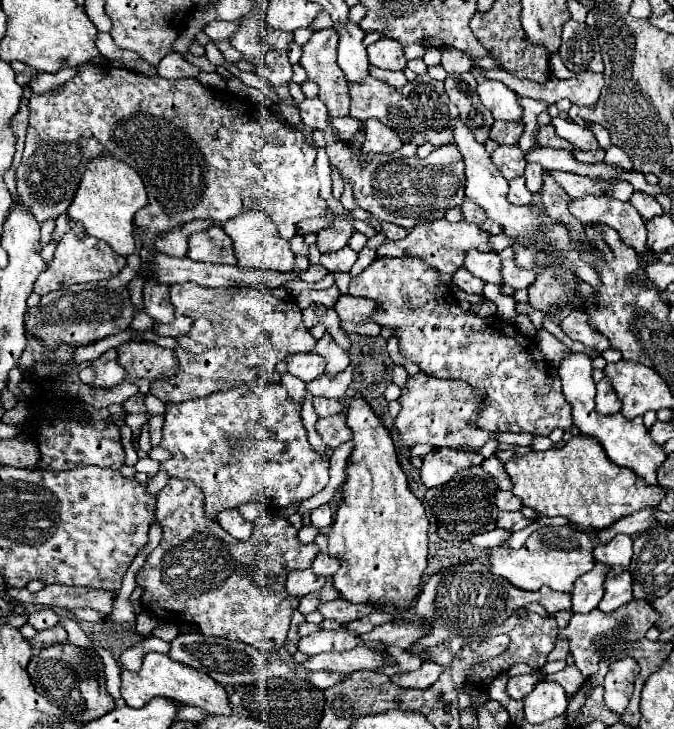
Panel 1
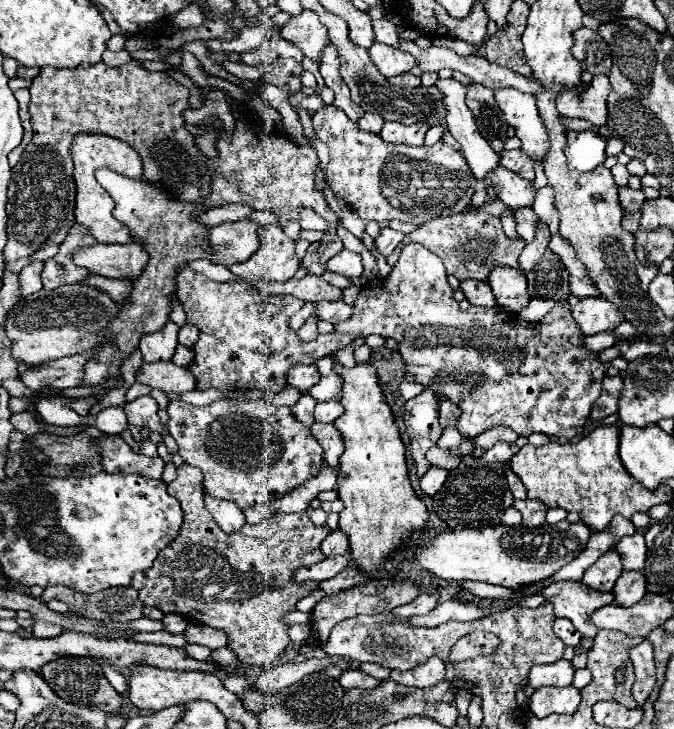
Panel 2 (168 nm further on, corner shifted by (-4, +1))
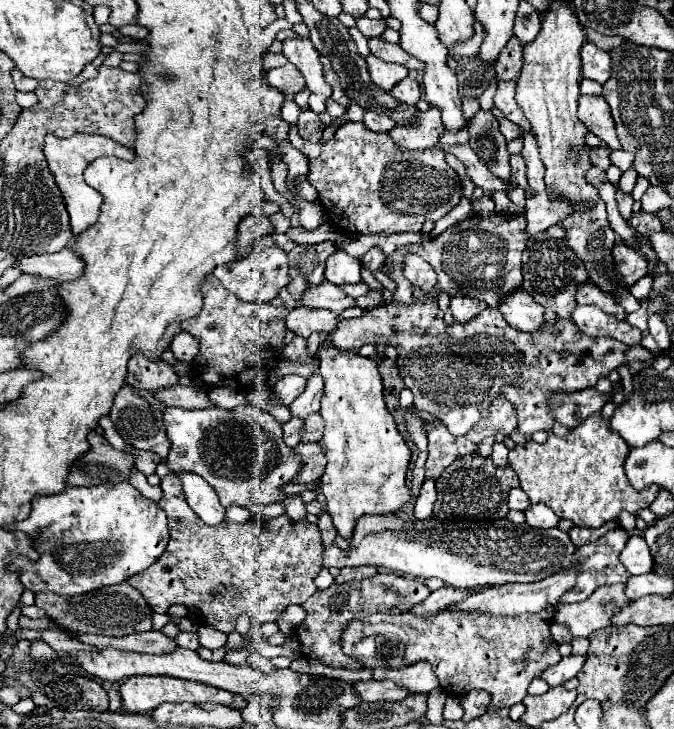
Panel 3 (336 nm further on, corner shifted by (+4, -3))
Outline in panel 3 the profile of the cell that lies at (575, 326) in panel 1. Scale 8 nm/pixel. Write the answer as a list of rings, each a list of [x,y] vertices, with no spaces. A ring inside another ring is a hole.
[[[576,305],[572,311],[572,321],[584,331],[586,335],[602,335],[622,341],[624,345],[638,345],[642,339],[640,329],[630,327],[626,321],[618,321],[614,315],[604,313],[596,305]]]

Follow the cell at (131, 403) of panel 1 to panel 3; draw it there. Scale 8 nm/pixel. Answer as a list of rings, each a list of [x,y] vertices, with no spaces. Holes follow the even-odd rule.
[[[122,387],[116,393],[110,419],[128,445],[154,451],[160,457],[168,455],[170,447],[162,423],[162,411],[140,399],[132,387]]]

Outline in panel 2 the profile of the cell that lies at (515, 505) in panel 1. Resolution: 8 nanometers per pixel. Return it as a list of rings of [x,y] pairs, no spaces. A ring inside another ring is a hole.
[[[524,499],[524,501],[514,501],[514,507],[522,513],[522,523],[526,527],[540,527],[544,521],[546,521],[546,513],[548,513],[548,507],[540,501],[530,501],[530,499]]]

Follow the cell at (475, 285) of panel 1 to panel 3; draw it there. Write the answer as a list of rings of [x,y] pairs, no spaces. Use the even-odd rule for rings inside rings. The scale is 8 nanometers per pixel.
[[[454,295],[450,299],[450,313],[454,315],[456,321],[468,321],[468,319],[476,317],[484,307],[486,307],[486,303],[480,299],[474,299],[474,297]]]

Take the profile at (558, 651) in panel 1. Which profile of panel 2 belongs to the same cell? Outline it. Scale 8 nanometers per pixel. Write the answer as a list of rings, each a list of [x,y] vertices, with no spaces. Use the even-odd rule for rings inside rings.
[[[556,619],[554,621],[554,633],[570,647],[580,645],[580,641],[582,641],[582,633],[568,619]]]

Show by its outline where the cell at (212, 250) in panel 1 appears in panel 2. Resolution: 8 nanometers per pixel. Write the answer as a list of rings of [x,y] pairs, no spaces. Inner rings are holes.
[[[242,219],[236,223],[220,223],[210,231],[210,249],[212,249],[212,263],[220,265],[234,265],[242,263],[256,251],[260,245],[258,239],[258,225],[250,219]]]

